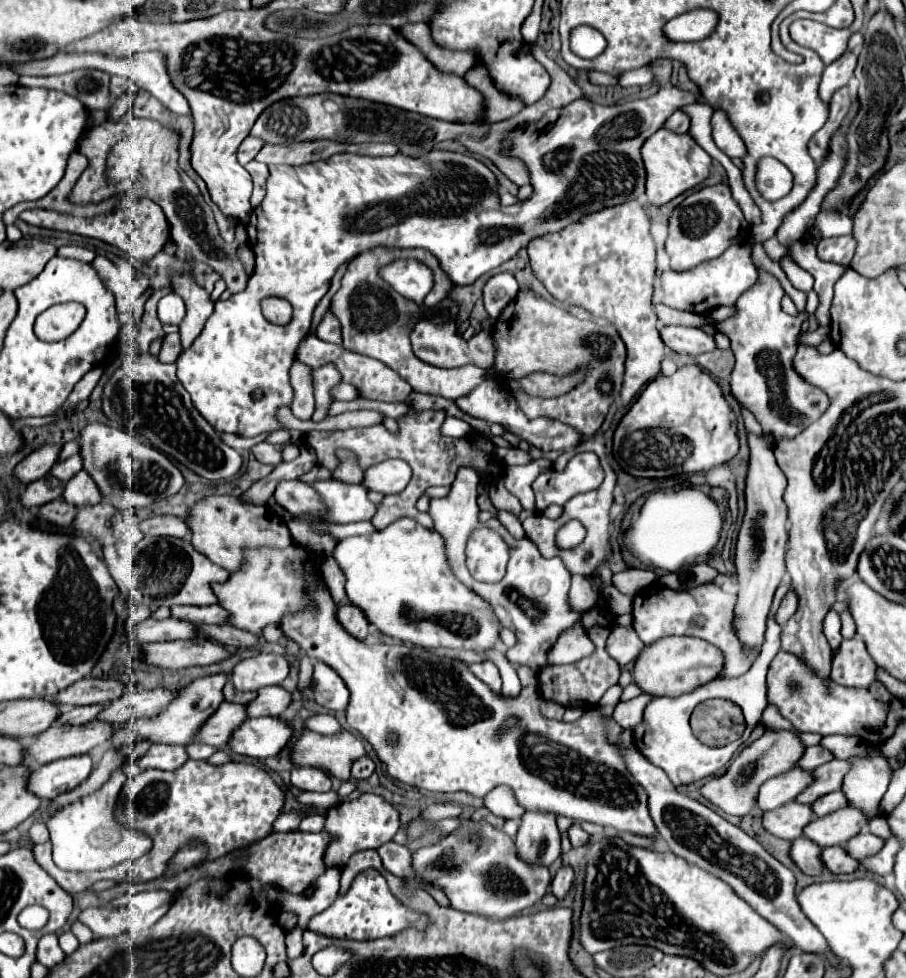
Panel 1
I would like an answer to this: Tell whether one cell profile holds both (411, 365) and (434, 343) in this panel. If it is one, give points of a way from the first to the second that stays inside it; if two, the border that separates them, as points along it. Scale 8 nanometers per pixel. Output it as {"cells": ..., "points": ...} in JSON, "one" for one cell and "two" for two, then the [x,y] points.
{"cells":"two","points":[[410,333],[413,352],[423,362],[438,368],[460,368],[472,364],[482,369],[488,369]]}

